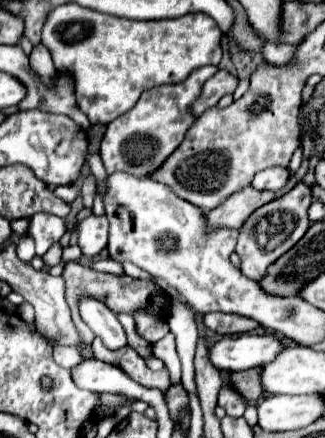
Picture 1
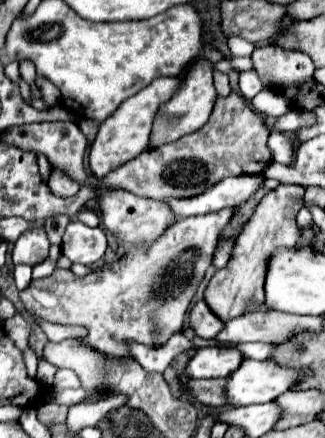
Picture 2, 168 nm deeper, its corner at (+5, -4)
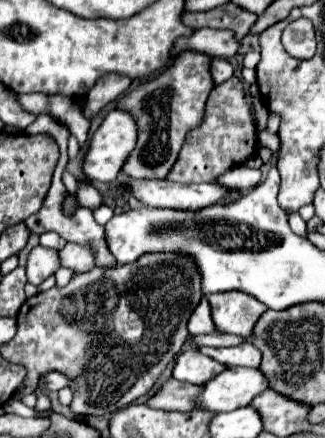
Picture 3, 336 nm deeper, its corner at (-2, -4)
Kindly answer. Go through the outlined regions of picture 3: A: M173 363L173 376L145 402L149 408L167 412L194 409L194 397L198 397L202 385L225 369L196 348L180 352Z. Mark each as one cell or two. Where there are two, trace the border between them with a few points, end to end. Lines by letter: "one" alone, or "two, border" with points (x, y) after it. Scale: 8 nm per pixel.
A: two, border (171, 377), (186, 381), (201, 386)

